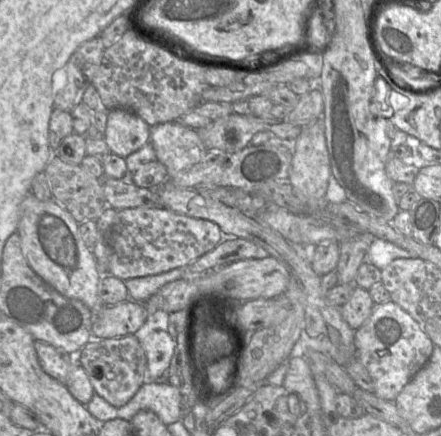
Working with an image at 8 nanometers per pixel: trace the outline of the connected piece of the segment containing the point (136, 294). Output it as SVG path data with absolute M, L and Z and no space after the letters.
M184 266L157 275L130 278L123 281L125 286L127 287L129 298L131 300L138 301L138 302L146 302L152 295L156 294L167 283L184 278L186 272L195 272L195 271L190 271L189 266Z

